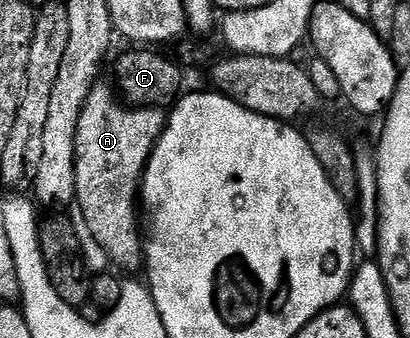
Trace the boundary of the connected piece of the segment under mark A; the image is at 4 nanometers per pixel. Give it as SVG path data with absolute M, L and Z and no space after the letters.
M97 82L93 85L79 114L73 150L75 204L81 207L81 216L89 231L86 232L88 239L97 242L114 265L140 269L143 240L137 237L133 204L135 208L141 174L153 152L153 145L165 129L167 116L157 108L122 106L114 89L105 84Z

